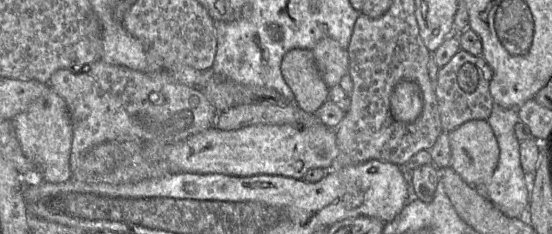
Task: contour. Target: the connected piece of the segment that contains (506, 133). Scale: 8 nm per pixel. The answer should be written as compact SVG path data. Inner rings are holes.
M493 104L492 112L487 122L491 126L498 142L500 149L499 162L489 183L472 187L479 194L490 200L504 215L510 218L526 218L530 202L530 181L521 166L520 142L514 131L516 123L520 121L517 110Z

